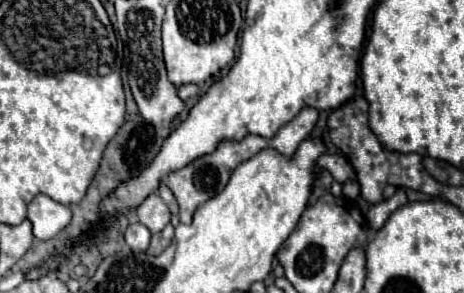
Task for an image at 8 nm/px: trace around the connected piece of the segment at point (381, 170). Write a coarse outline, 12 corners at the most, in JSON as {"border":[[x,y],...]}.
{"border":[[363,96],[329,116],[329,138],[357,168],[361,196],[385,184],[433,196],[419,154],[385,150]]}

